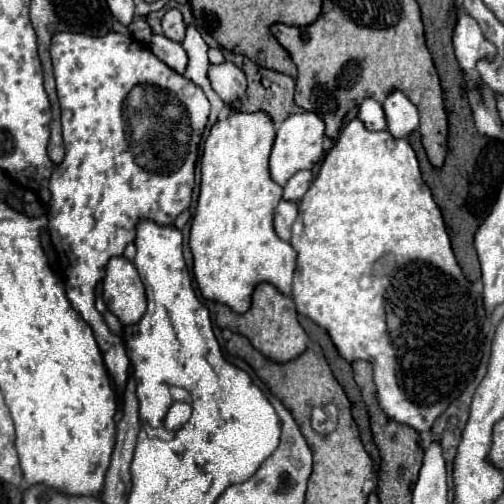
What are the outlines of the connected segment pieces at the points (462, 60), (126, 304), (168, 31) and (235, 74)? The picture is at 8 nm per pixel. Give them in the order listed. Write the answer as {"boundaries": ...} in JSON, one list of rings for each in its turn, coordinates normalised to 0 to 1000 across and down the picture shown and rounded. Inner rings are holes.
{"boundaries":[[[[913,30],[909,46],[901,54],[901,101],[905,101],[905,117],[909,117],[913,133],[921,137],[925,165],[937,161],[933,149],[937,149],[948,117],[980,113],[980,89],[972,89],[960,77],[948,46],[929,30]]],[[[222,510],[214,518],[202,589],[214,617],[222,617],[242,645],[266,645],[282,633],[282,621],[290,621],[290,585],[262,518],[250,510]]],[[[353,18],[329,22],[329,30],[321,34],[319,52],[333,77],[341,77],[341,81],[361,81],[365,77],[369,50],[365,50],[361,26]]],[[[444,121],[437,129],[417,125],[413,157],[421,165],[421,177],[440,192],[444,204],[464,200],[464,192],[476,192],[488,181],[488,153],[480,137],[472,137],[456,121]]]]}

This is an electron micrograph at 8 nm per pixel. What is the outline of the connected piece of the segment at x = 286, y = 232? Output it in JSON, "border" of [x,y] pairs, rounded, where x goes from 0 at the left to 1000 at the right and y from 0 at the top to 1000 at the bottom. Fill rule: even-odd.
{"border":[[[556,399],[544,419],[544,454],[548,466],[563,478],[575,478],[575,450],[591,427],[591,411],[583,399]]]}

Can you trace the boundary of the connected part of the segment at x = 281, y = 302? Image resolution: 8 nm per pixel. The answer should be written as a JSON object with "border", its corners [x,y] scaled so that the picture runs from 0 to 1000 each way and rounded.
{"border":[[[512,562],[504,581],[500,581],[500,605],[488,621],[472,625],[464,621],[456,609],[437,605],[433,621],[429,621],[429,641],[433,649],[452,649],[456,657],[480,661],[496,673],[496,681],[532,712],[544,716],[575,716],[583,708],[591,708],[607,685],[611,685],[611,665],[599,653],[599,645],[591,641],[591,621],[583,609],[579,589],[563,589],[544,565],[536,562]]]}

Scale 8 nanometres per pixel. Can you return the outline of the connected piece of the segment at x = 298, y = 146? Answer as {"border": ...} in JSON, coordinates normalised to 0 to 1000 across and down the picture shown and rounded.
{"border":[[[615,220],[591,224],[583,232],[571,232],[563,246],[550,254],[544,296],[536,308],[536,347],[552,367],[567,367],[567,359],[599,339],[599,335],[619,335],[635,312],[643,308],[639,280],[643,280],[643,240]]]}

